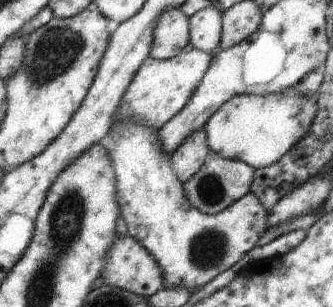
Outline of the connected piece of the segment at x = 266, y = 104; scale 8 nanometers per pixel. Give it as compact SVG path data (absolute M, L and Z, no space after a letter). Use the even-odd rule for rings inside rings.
M293 91L273 95L241 95L221 104L204 129L211 153L260 169L279 162L287 151L301 142L307 136L315 114L317 94L301 96Z

